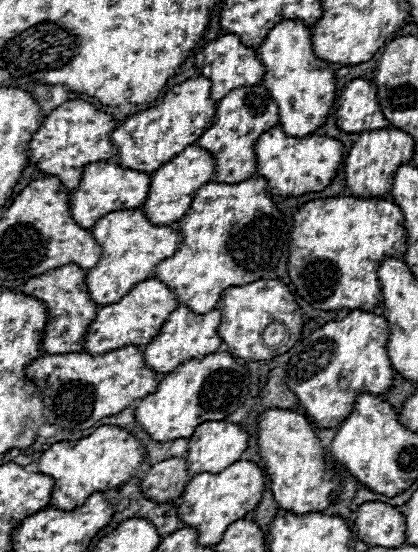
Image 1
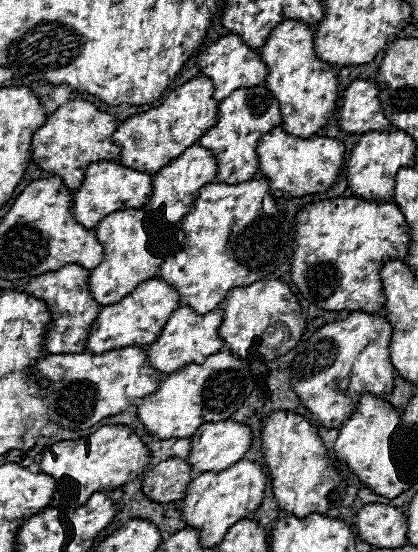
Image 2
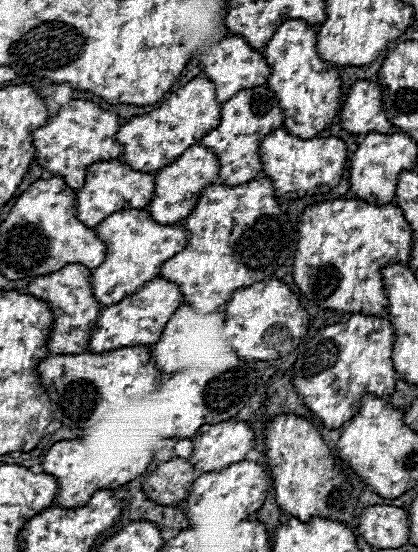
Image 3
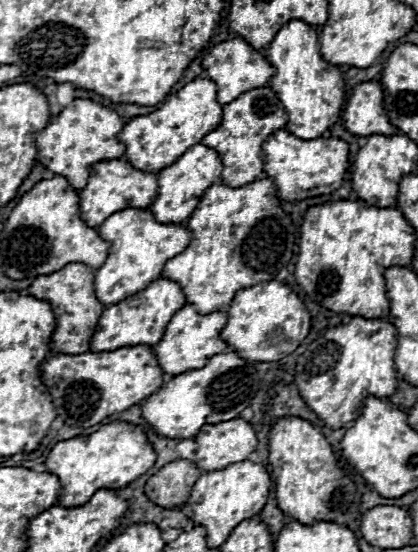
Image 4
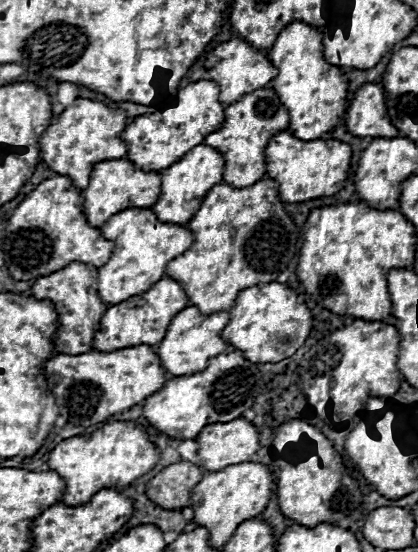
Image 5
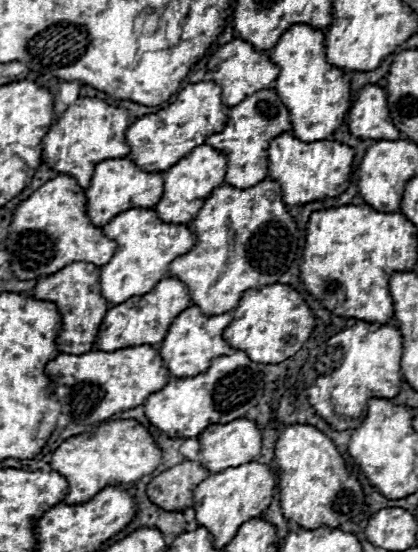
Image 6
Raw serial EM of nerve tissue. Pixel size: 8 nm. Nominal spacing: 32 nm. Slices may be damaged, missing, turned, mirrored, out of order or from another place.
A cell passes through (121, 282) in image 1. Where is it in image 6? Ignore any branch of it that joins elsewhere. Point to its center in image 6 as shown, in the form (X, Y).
(146, 246)

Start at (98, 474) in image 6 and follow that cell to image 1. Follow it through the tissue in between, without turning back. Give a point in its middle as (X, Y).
(108, 458)

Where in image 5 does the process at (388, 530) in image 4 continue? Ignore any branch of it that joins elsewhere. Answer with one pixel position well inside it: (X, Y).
(388, 528)

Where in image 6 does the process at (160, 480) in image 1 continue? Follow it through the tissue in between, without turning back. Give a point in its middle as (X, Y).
(172, 491)

